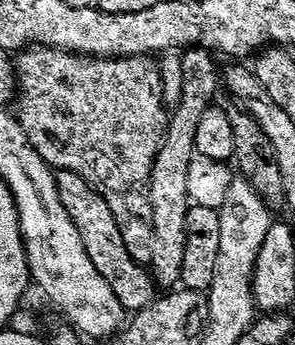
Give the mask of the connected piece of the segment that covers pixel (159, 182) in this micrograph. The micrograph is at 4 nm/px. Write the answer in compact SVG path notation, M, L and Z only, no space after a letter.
M192 45L179 52L182 65L182 93L180 100L171 108L162 131L160 148L156 150L154 165L150 169L148 200L152 218L152 262L150 274L152 282L160 289L172 289L180 283L182 273L182 253L186 249L186 213L190 206L186 177L193 156L196 155L196 134L212 99L216 87L221 86L222 75L216 71L212 60L213 52L203 45Z

